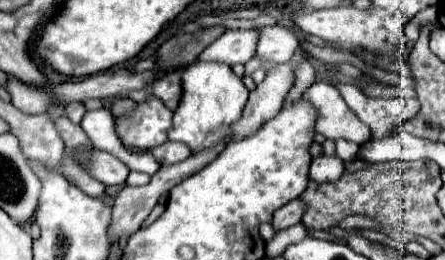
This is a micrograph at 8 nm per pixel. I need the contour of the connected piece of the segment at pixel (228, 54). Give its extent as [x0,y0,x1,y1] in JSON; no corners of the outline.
[197,29,259,65]

